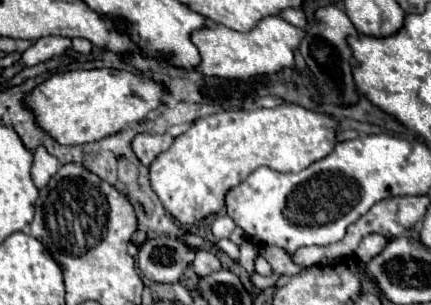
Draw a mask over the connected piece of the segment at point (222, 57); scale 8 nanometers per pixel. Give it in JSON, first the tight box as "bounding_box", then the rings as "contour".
{"bounding_box":[192,16,306,78],"contour":[[[268,16],[262,18],[250,32],[236,32],[222,24],[206,26],[192,34],[192,42],[200,50],[202,64],[198,70],[206,76],[220,76],[220,78],[254,78],[262,74],[274,74],[288,66],[294,66],[294,52],[300,46],[300,40],[306,36],[304,28],[292,26],[290,22]]]}

